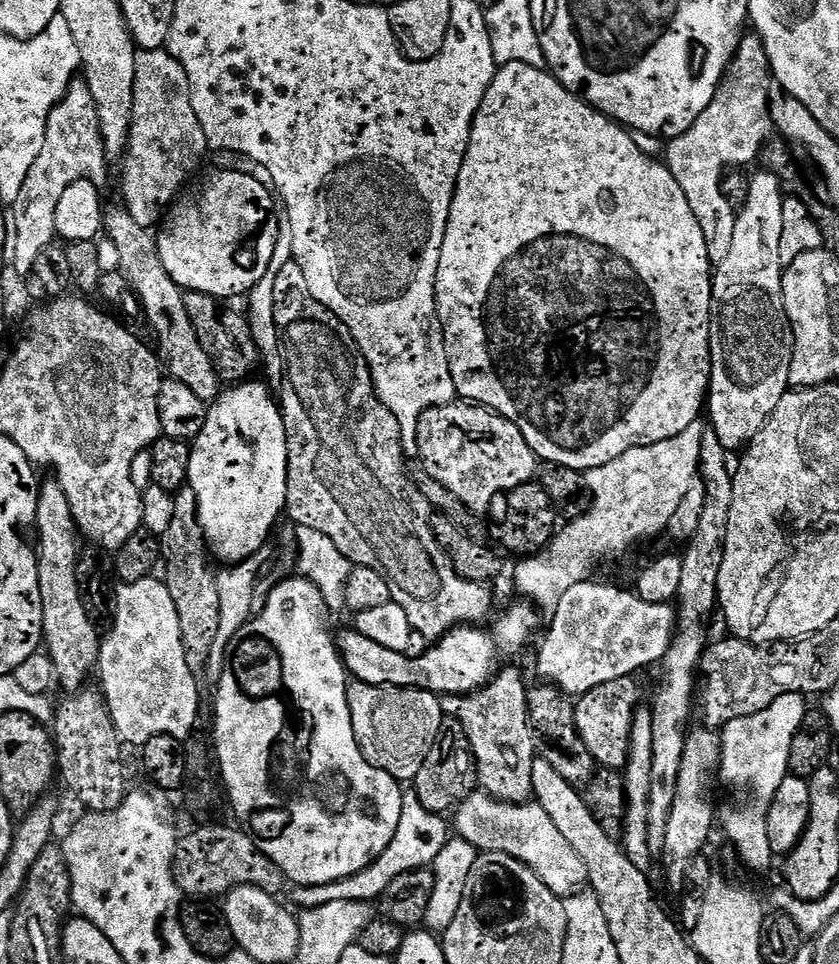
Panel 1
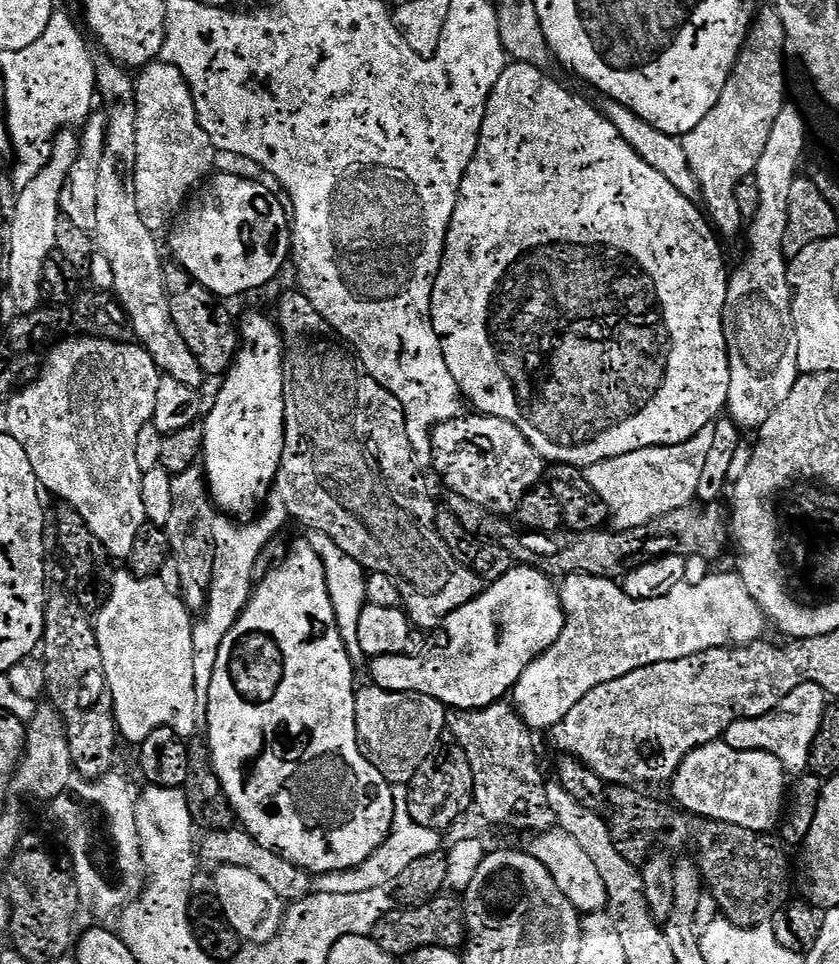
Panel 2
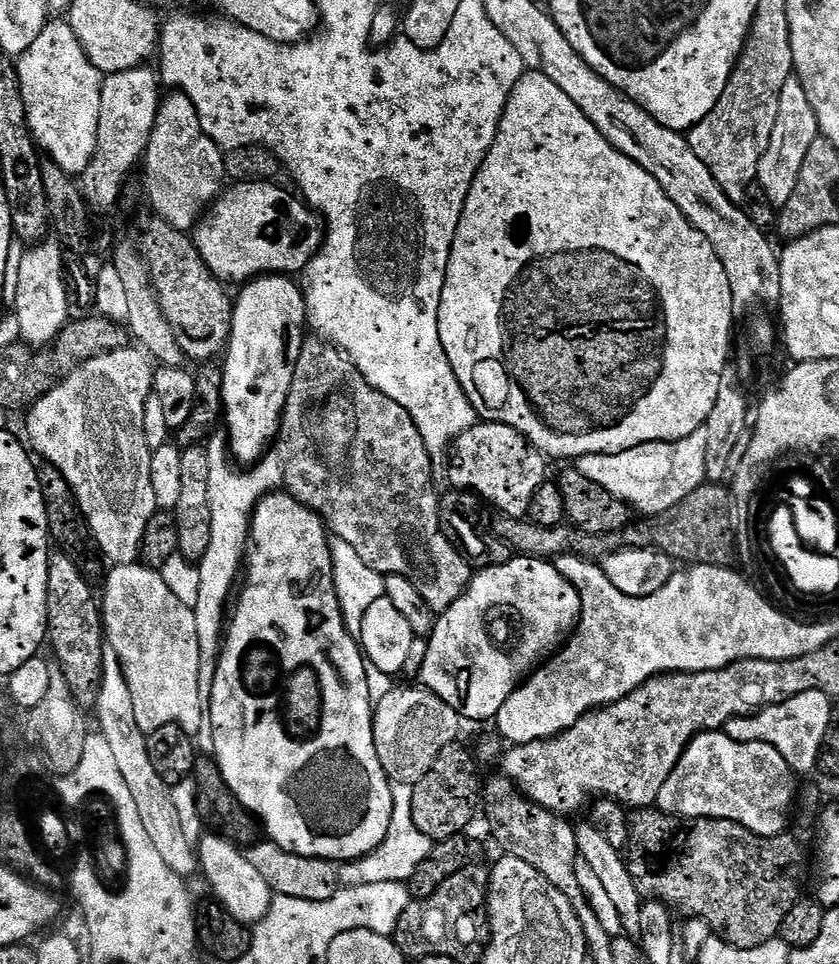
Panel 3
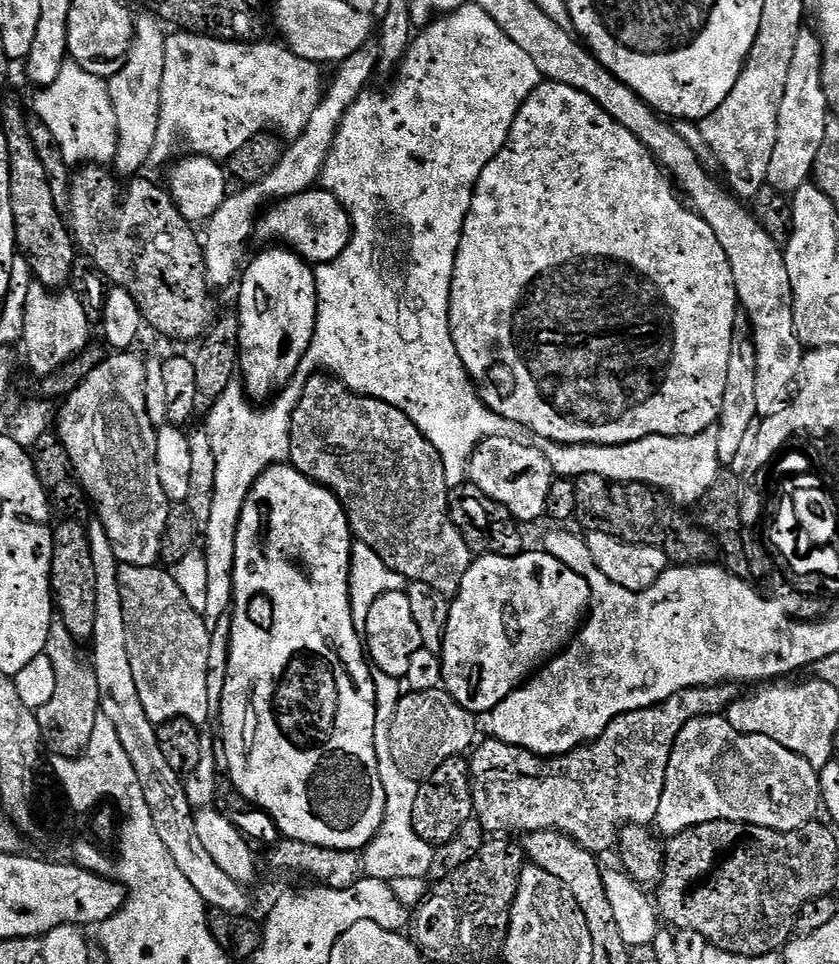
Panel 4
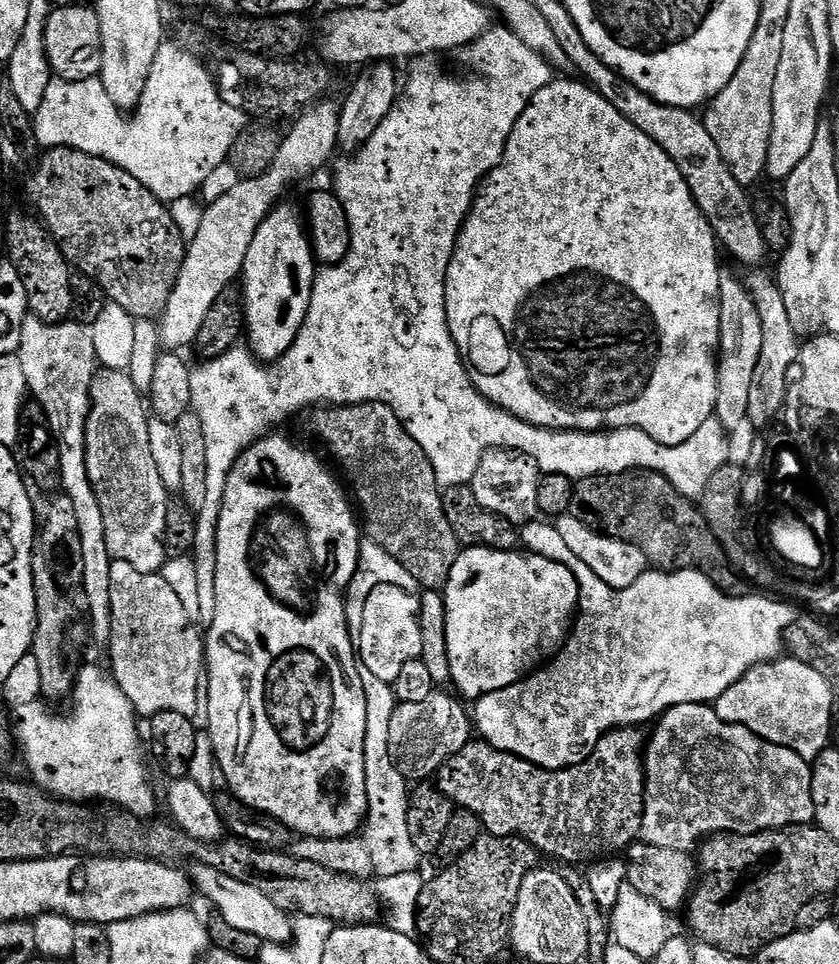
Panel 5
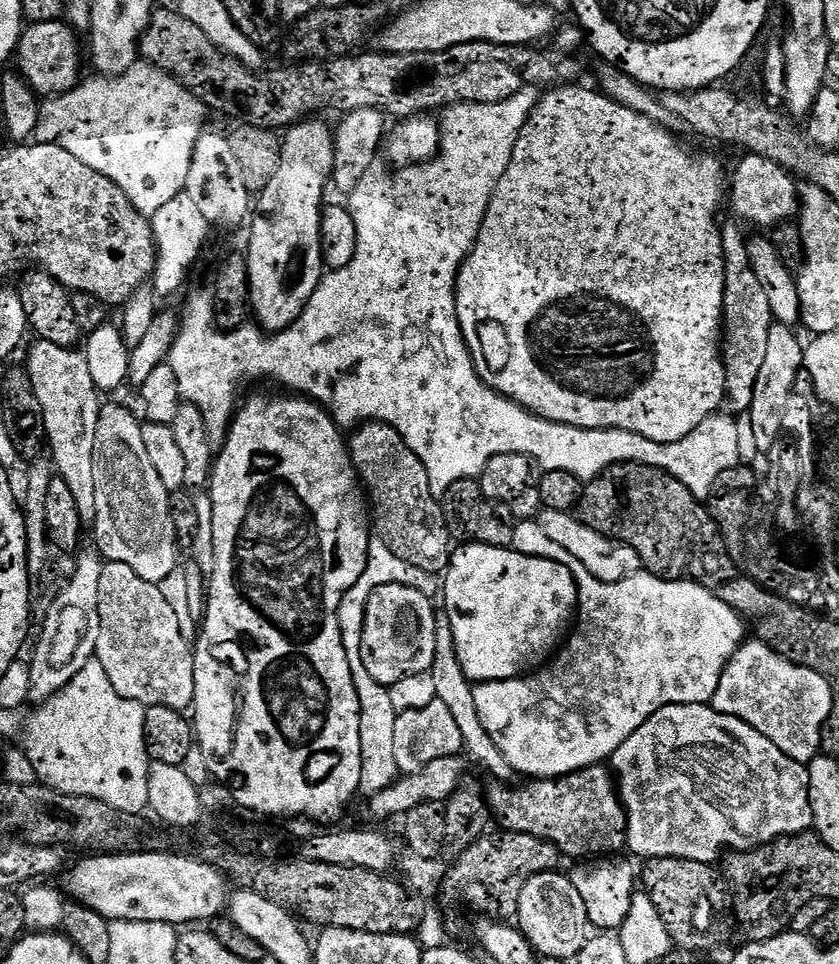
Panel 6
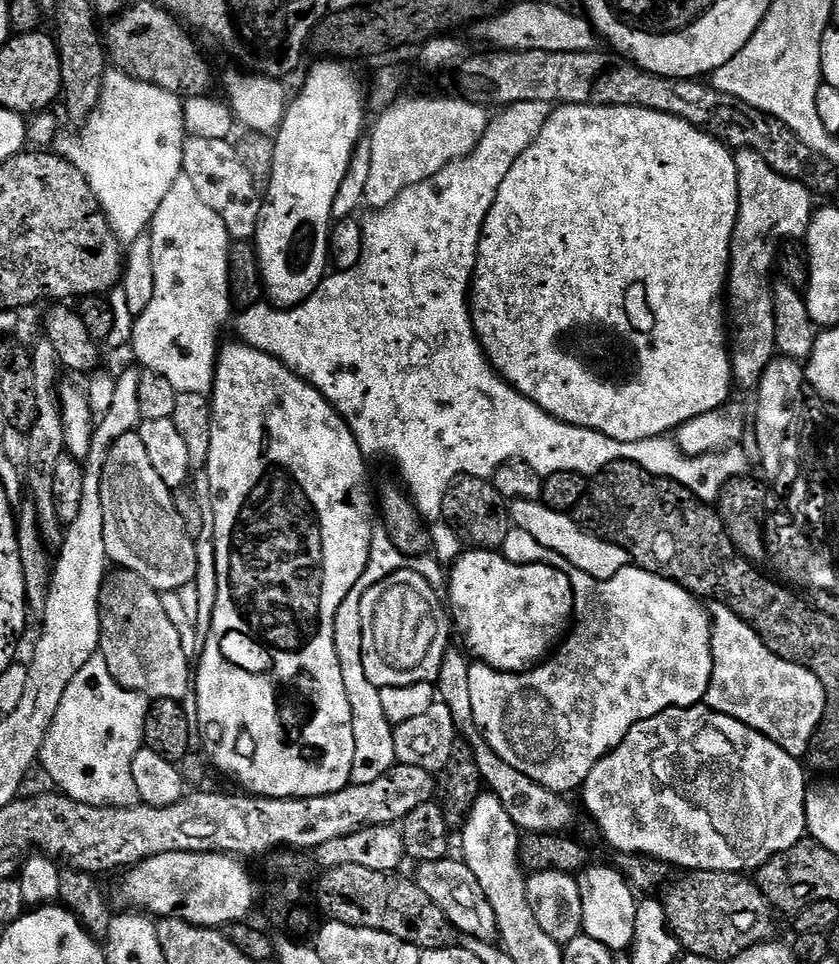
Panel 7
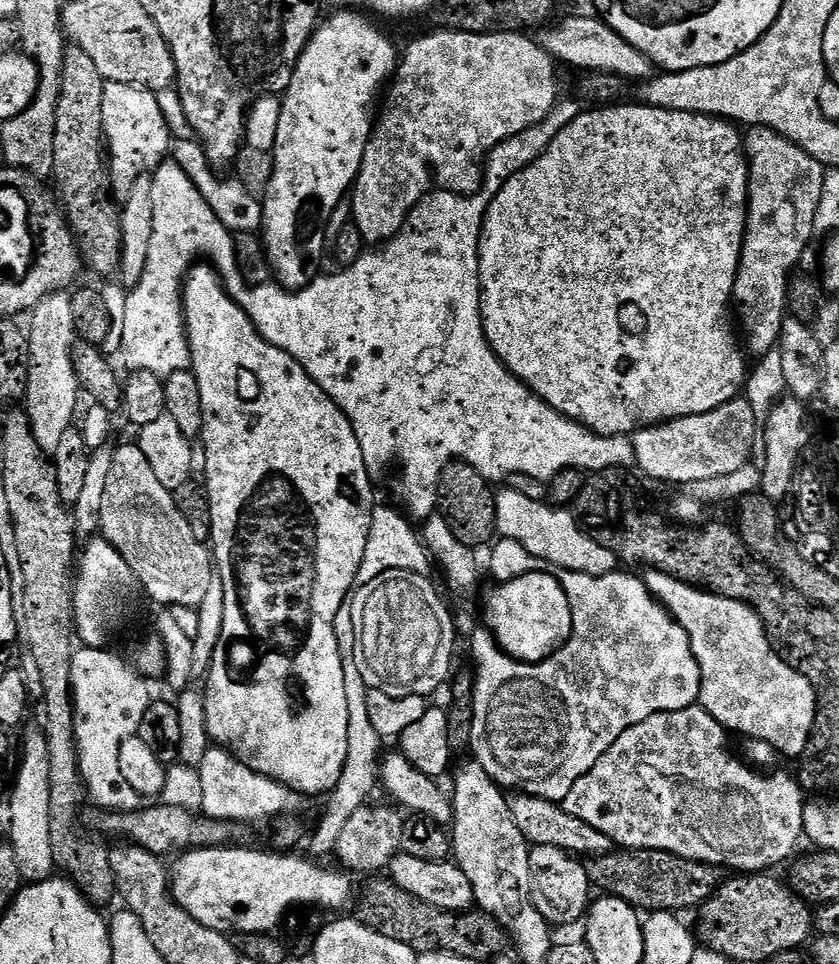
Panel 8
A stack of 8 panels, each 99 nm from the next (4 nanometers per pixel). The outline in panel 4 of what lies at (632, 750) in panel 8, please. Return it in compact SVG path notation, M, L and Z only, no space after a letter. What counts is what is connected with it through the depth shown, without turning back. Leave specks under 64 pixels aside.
M723 715L699 716L686 722L672 743L654 828L661 837L671 838L699 824L725 820L789 832L813 823L821 812L820 773L806 758L778 746L774 738L740 732Z

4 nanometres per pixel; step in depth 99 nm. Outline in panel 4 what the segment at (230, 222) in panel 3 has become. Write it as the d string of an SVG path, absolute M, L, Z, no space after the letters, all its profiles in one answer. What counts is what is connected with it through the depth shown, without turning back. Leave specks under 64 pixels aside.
M312 186L302 194L294 194L290 198L273 203L257 219L254 236L257 241L279 241L281 245L295 252L301 260L309 265L319 266L340 256L352 237L352 222L348 219L348 211L340 205L338 198L334 198L332 192L320 186Z

